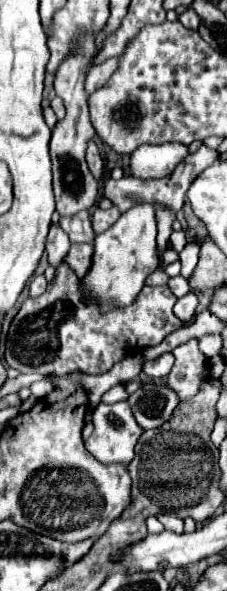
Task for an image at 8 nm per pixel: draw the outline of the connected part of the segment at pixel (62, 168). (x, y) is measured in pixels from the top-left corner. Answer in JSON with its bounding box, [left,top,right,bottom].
[51,36,97,216]

